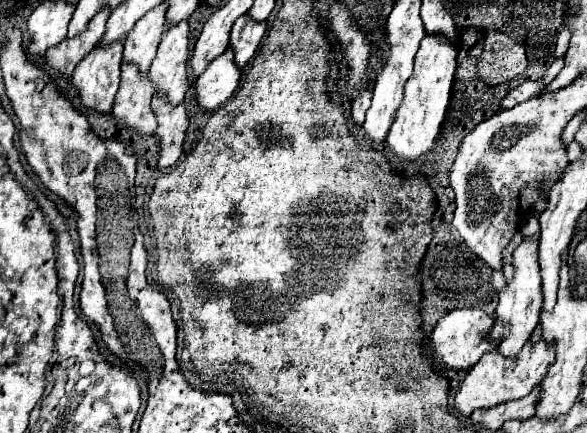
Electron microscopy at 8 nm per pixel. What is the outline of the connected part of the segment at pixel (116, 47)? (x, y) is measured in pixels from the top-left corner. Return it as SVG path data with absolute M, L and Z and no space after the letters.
M115 41L107 47L95 47L75 69L71 85L77 91L81 103L101 115L107 115L113 107L113 97L121 83L121 57L123 41Z

